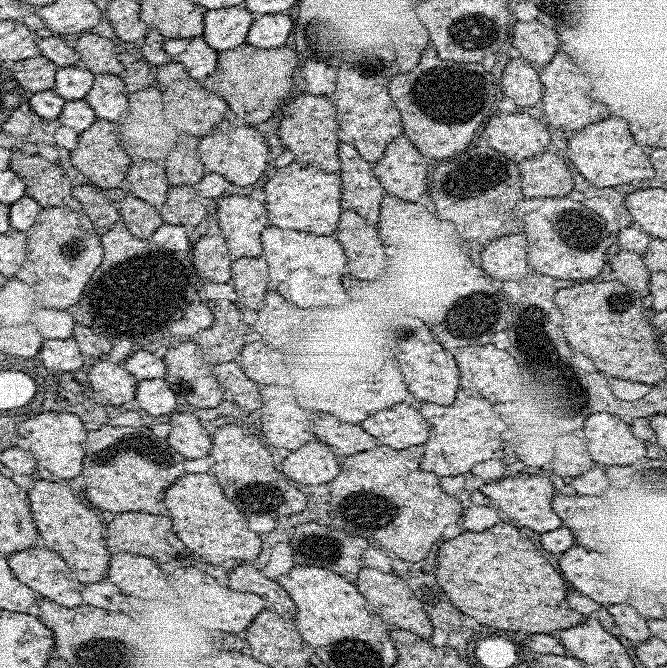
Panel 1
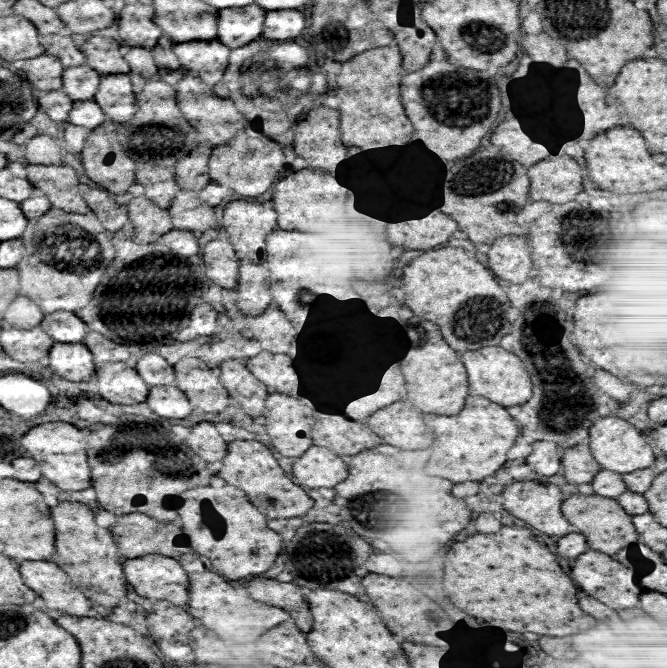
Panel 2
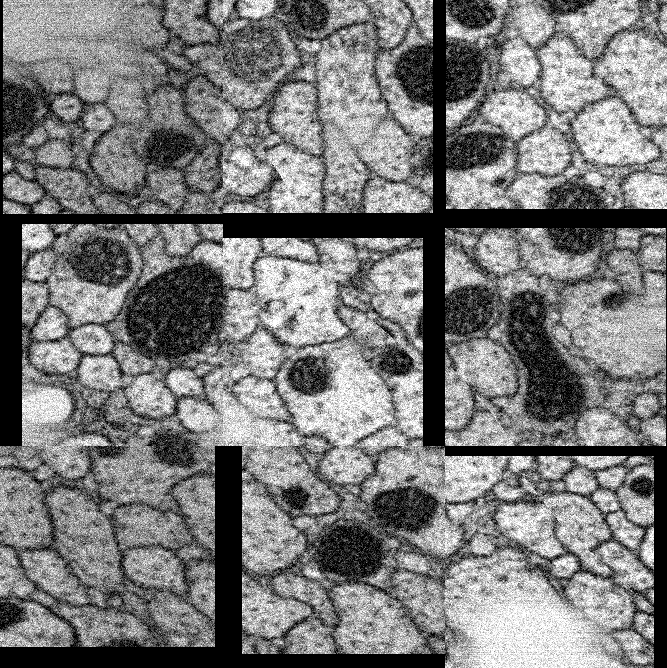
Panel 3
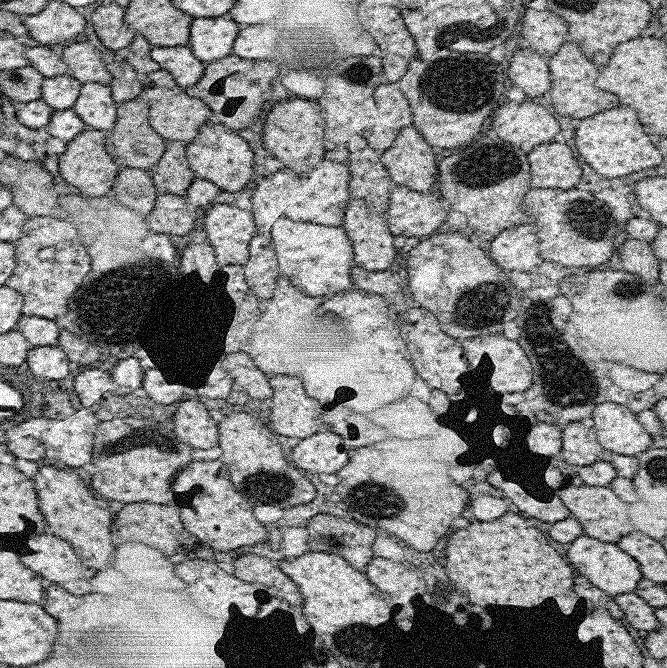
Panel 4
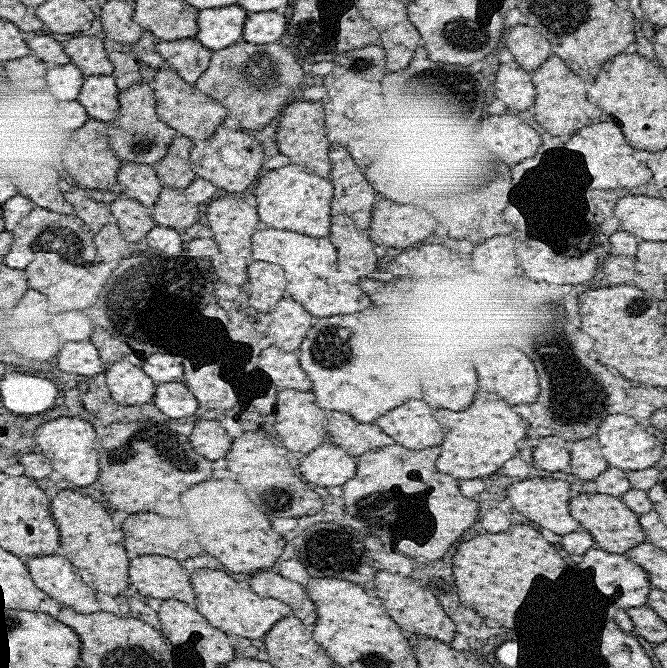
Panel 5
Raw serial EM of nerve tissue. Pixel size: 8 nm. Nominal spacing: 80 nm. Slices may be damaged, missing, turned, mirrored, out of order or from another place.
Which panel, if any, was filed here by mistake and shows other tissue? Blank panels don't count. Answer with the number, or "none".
none

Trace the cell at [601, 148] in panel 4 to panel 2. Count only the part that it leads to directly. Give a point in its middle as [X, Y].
[617, 161]

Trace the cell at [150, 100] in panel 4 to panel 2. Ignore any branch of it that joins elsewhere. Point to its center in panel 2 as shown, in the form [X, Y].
[217, 120]

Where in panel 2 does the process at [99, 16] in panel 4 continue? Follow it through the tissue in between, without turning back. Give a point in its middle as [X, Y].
[136, 21]

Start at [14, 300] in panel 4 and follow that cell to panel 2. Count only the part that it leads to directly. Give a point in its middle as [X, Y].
[22, 313]

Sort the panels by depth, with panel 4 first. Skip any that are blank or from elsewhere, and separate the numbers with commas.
4, 1, 5, 3, 2

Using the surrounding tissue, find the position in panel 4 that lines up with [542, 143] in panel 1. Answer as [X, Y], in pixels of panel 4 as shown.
[553, 134]

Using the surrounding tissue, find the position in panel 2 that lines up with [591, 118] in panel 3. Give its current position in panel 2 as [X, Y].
[600, 144]

